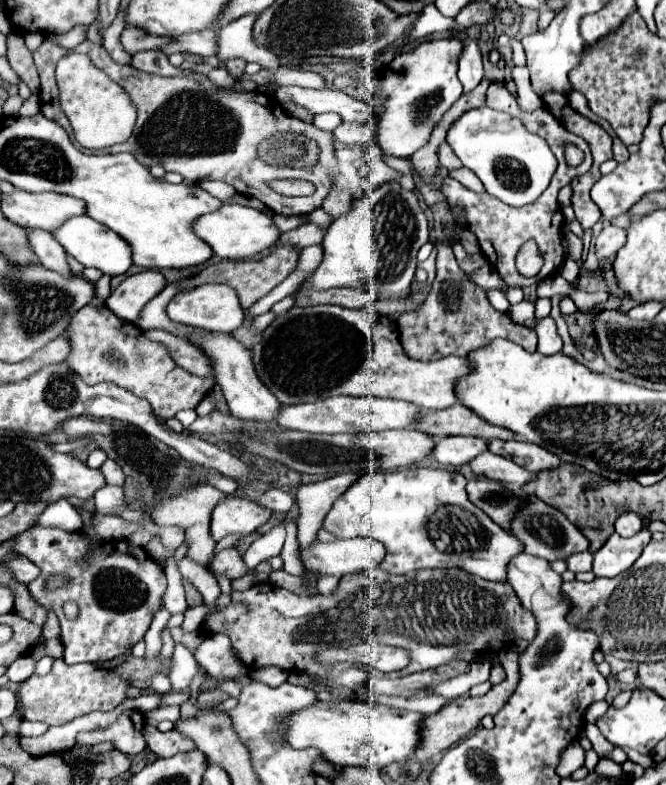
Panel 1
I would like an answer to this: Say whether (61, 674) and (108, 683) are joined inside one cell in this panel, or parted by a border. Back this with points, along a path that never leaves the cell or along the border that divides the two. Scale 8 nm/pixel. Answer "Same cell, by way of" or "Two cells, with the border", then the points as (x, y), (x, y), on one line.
Same cell, by way of (85, 682)

